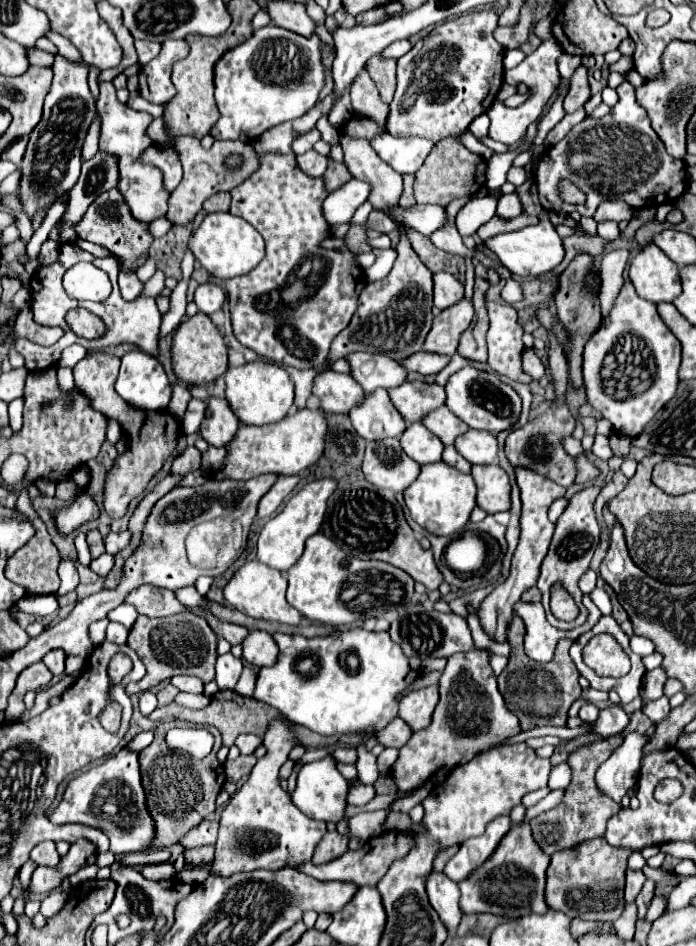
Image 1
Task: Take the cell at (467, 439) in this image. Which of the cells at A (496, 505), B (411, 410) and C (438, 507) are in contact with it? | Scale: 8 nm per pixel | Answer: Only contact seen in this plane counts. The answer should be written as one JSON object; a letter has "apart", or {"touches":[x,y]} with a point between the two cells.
{"A":{"touches":[484,464]},"B":"apart","C":{"touches":[462,455]}}

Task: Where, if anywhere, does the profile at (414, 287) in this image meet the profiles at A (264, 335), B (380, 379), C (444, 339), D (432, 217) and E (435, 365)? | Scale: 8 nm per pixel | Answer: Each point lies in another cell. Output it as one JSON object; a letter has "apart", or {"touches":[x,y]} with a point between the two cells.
{"A":{"touches":[344,327]},"B":{"touches":[376,353]},"C":{"touches":[427,333]},"D":{"touches":[401,223]},"E":{"touches":[411,355]}}

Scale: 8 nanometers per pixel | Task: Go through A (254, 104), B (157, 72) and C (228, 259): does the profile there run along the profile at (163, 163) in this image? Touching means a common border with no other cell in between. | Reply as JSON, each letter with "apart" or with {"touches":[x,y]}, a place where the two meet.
{"A":"apart","B":"apart","C":"apart"}

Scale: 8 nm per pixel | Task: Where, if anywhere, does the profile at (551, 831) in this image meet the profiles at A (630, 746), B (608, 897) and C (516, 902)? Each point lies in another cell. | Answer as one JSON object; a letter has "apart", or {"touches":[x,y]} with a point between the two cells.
{"A":{"touches":[595,772]},"B":{"touches":[577,844]},"C":{"touches":[538,815]}}

